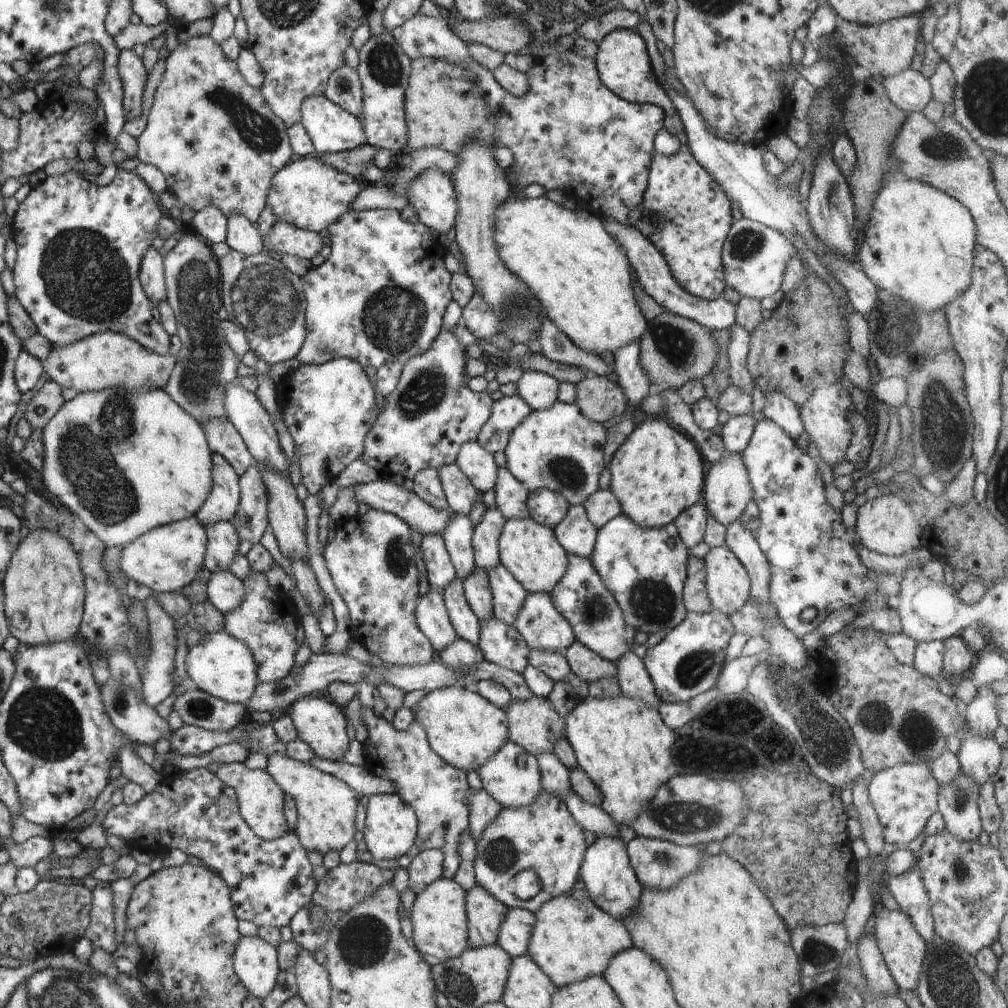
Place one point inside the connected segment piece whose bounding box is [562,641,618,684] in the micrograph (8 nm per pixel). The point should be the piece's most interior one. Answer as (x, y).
(586, 664)

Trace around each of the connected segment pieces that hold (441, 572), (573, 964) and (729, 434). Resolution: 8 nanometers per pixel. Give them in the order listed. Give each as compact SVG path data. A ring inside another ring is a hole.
M440 534L423 536L419 554L426 564L426 578L430 588L444 592L444 588L456 578L456 573L442 536Z
M578 882L570 893L558 896L535 912L536 924L530 936L528 955L557 988L603 976L616 954L630 950L633 942L621 920L612 918L592 902L587 890Z
M752 412L732 416L722 426L720 441L723 443L725 450L741 454L746 446L748 446L756 422L752 416Z

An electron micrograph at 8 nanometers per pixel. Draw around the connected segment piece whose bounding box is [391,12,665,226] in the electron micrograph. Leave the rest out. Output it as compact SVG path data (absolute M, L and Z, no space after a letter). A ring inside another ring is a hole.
M418 12L404 24L394 28L391 33L411 61L420 56L428 56L440 62L466 66L476 76L476 85L486 100L488 110L500 114L494 128L494 142L496 148L506 146L512 150L513 164L510 169L516 174L518 180L516 189L520 193L530 184L538 184L547 191L561 191L562 188L566 190L578 184L578 196L586 198L592 192L592 200L584 200L589 206L589 213L598 217L612 216L616 222L624 226L630 225L628 220L630 212L632 209L638 209L644 200L649 168L655 153L656 132L664 128L665 114L662 108L655 104L631 103L618 98L606 88L605 84L602 84L595 60L582 58L572 49L564 52L552 49L548 56L540 58L541 63L534 63L526 73L528 92L524 94L524 98L518 98L506 92L496 82L491 70L472 58L470 50L465 47L465 42L451 31L446 15L429 17ZM606 190L608 190L608 200L594 200L598 194L604 194Z

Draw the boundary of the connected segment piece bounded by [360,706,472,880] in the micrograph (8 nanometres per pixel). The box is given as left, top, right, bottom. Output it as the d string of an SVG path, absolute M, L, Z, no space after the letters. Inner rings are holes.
M360 708L363 724L368 731L365 741L367 756L366 768L374 776L381 776L392 781L395 786L394 794L398 794L404 802L407 802L416 813L418 828L416 846L420 852L428 849L442 850L444 852L443 876L452 880L460 864L458 854L458 838L469 831L470 798L472 790L466 779L467 772L458 770L450 764L446 764L430 746L424 727L418 720L414 720L406 730L396 730L392 723L384 720L382 716L376 716L372 708Z

